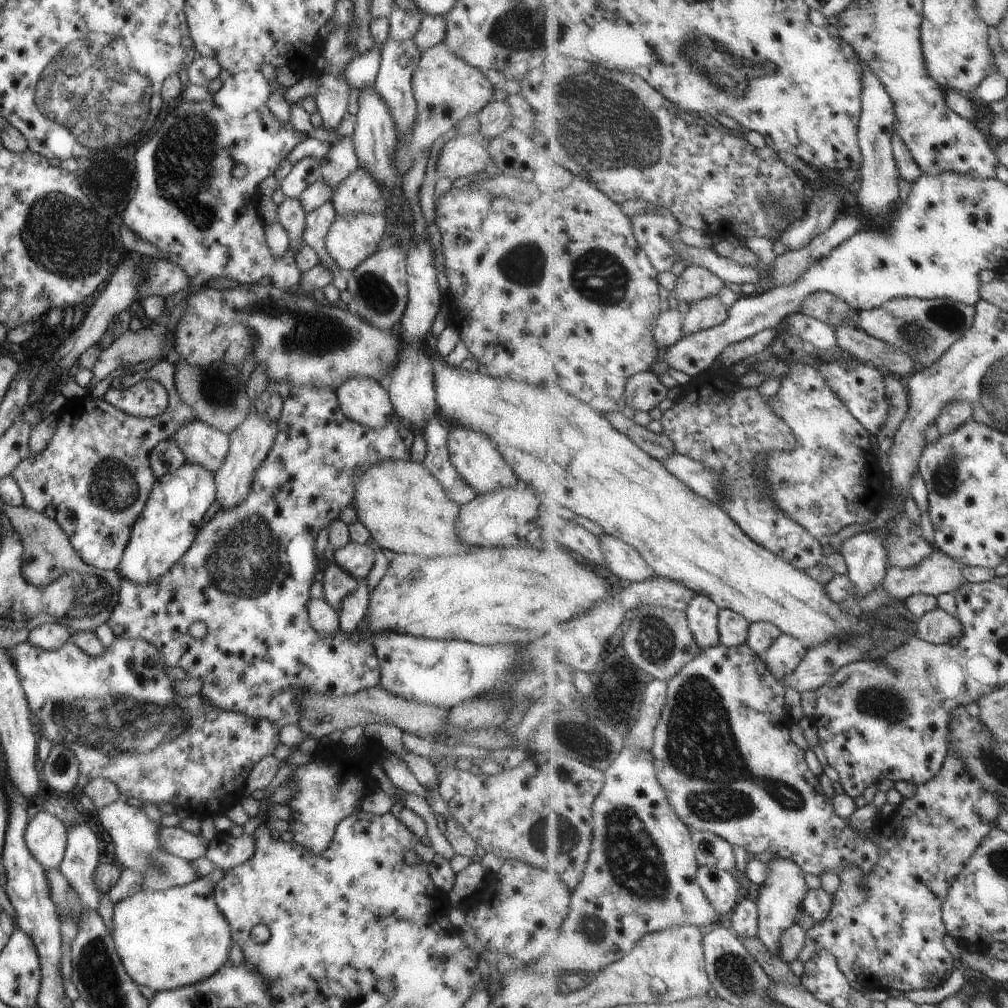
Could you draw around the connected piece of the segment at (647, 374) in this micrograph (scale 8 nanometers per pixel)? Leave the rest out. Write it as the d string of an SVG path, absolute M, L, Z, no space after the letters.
M651 370L634 374L626 384L626 404L633 410L651 412L668 397L668 389Z

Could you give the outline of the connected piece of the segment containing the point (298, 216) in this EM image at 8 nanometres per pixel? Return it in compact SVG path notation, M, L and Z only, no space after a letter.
M284 197L276 206L277 220L285 229L289 242L289 249L297 252L304 244L302 242L302 232L304 227L304 212L299 204L299 199L295 197Z

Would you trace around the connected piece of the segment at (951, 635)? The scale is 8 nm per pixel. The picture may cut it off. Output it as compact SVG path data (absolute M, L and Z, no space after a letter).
M938 607L920 617L916 628L917 638L934 645L957 642L965 635L965 628L962 622Z

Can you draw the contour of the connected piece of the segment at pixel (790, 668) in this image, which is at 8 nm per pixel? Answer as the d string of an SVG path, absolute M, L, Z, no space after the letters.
M782 634L764 657L768 669L781 681L797 670L807 653L806 646L799 639Z

